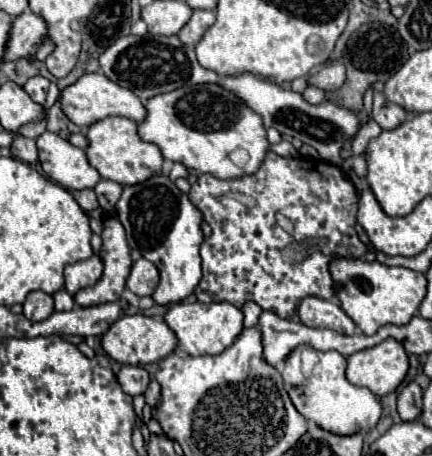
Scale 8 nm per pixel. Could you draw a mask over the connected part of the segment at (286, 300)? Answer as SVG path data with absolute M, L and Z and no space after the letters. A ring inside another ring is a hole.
M269 151L259 171L253 175L243 175L237 179L201 175L197 183L193 183L189 199L197 205L197 209L203 213L203 219L213 229L211 237L207 237L201 245L203 279L195 289L195 295L201 303L227 301L241 307L245 301L255 301L261 309L289 319L297 311L297 305L303 297L333 297L333 281L327 269L333 255L363 257L367 253L355 229L359 209L355 187L339 167L325 161L311 163L305 159L285 159ZM281 217L285 217L285 229L279 223Z

